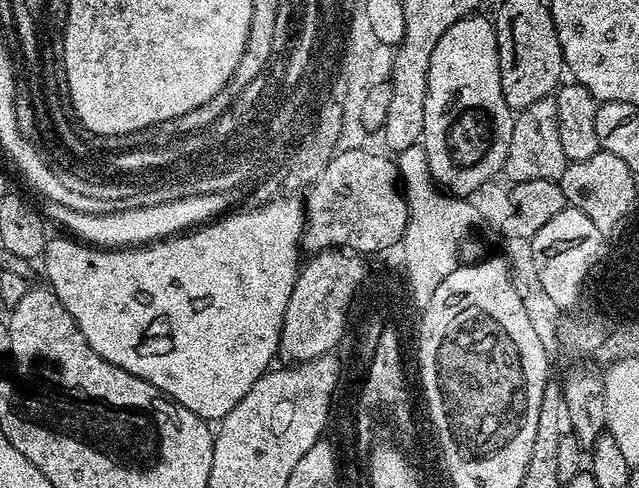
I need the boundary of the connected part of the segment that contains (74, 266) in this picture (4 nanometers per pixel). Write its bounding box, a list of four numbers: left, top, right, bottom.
[41,200,305,422]

